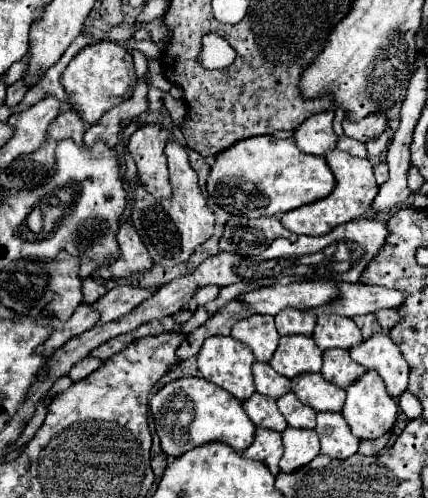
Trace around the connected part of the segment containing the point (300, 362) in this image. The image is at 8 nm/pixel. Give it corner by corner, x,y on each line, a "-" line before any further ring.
289,335
289,339
281,339
279,347
269,361
269,365
283,377
297,377
303,373
319,373
321,371
321,351
307,335

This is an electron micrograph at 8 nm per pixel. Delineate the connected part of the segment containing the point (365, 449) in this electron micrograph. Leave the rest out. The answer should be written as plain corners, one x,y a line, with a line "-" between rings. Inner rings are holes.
383,435
381,439
373,439
373,441
361,441
359,443
359,451
361,455
377,455
385,449
385,445
389,443
389,435

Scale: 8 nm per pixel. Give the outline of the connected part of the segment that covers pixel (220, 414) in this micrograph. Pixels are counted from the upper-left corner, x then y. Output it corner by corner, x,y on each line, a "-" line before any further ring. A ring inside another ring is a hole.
183,377
161,387
151,399
151,413
161,441
161,451
167,457
181,457
183,453
211,441
221,441
241,453
255,437
255,427
243,411
241,401
201,377

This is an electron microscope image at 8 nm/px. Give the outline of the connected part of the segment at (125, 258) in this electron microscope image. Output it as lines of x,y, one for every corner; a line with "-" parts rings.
121,225
117,233
117,241
121,247
121,257
113,265
109,265
109,271
115,279
133,277
137,273
151,271
153,261
133,225

